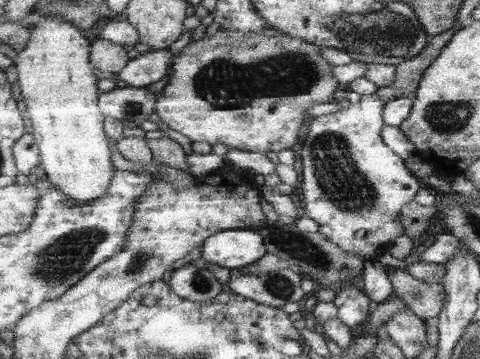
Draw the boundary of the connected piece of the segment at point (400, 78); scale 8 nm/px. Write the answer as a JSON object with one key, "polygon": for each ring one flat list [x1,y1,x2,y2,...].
{"polygon":[[455,23,455,26,447,30,446,33,431,37,427,48,418,57,397,65,395,82,389,87,378,89,379,97,382,98,384,104,404,97,403,95,413,96,413,93,419,89,427,69,433,66,433,63,441,56,451,39,463,27,463,24]]}

